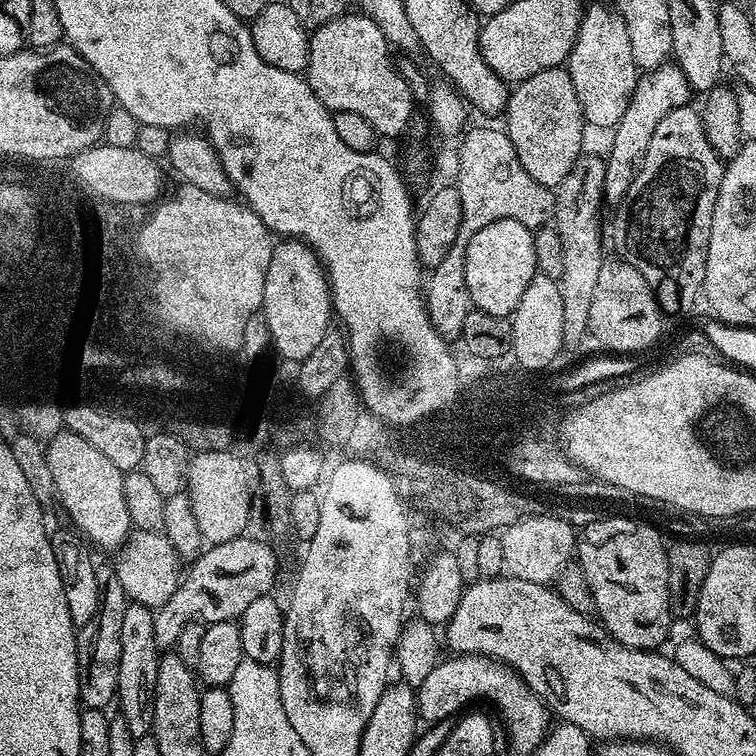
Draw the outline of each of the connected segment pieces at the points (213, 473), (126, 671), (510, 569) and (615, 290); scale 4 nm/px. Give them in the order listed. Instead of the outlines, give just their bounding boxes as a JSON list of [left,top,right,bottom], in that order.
[[188,451,252,544],[116,602,162,740],[499,515,578,585],[588,258,662,354]]

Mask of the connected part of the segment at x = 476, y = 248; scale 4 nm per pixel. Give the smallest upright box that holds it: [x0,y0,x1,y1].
[465,220,538,317]

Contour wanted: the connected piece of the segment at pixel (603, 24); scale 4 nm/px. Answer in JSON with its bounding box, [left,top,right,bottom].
[566,3,638,130]

